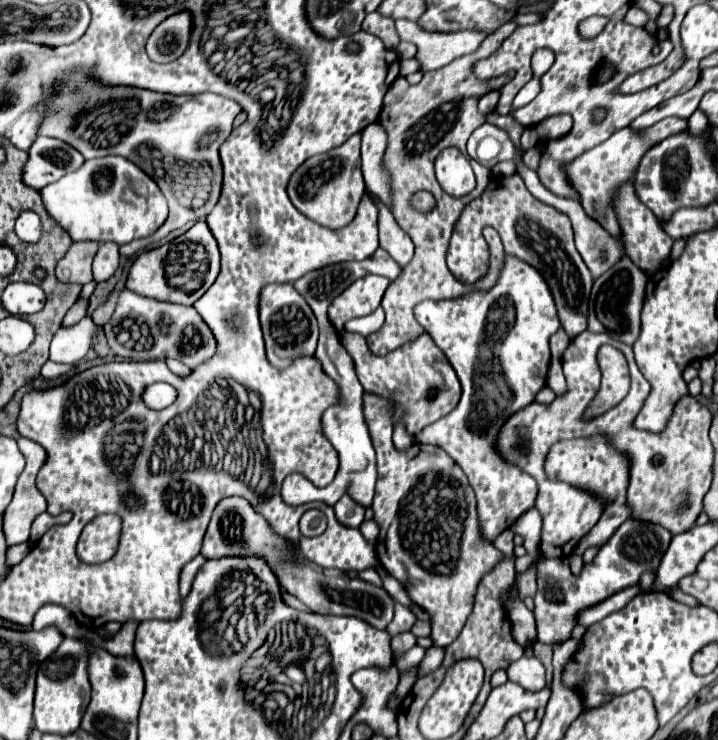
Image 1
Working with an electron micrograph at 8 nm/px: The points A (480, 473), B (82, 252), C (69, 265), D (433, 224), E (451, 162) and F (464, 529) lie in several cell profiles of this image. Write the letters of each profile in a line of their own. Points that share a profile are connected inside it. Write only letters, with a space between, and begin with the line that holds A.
A
B C
D
E
F

